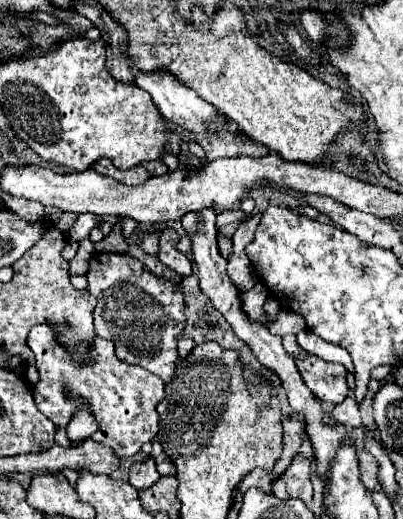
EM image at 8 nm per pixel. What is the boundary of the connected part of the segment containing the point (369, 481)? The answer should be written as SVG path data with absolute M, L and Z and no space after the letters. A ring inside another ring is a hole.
M358 452L358 458L362 460L362 484L366 484L368 490L380 492L380 480L378 480L378 462L368 452Z

